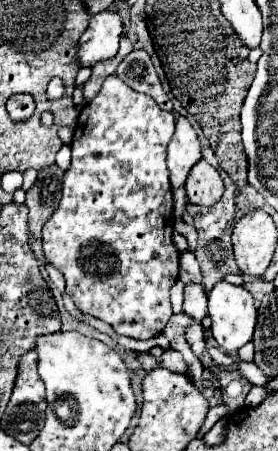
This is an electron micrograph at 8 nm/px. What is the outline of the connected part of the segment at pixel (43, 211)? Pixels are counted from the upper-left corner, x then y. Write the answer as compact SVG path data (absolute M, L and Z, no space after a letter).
M56 164L38 172L36 184L26 192L28 206L28 222L30 222L30 246L36 258L42 258L42 226L52 216L60 202L60 186L62 186L64 170Z

